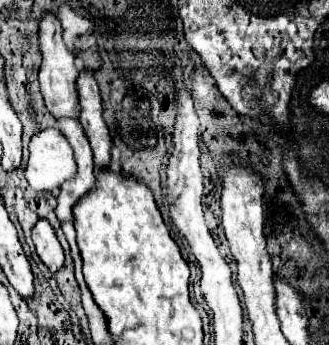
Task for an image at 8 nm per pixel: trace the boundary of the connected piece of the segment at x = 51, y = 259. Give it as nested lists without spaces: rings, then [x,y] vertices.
[[[39,219],[33,227],[33,243],[39,259],[49,267],[51,273],[57,273],[63,267],[63,247],[57,241],[57,235],[49,221]]]

